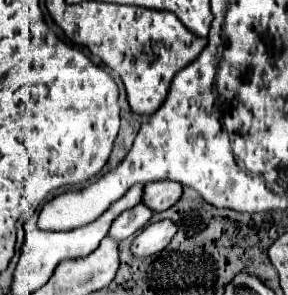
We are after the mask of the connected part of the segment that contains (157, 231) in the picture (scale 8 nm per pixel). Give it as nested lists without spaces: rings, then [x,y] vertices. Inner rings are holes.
[[[168,219],[144,227],[140,237],[136,237],[132,243],[132,253],[138,257],[148,257],[148,255],[160,253],[176,235],[176,231],[178,231],[176,227],[178,225]]]

